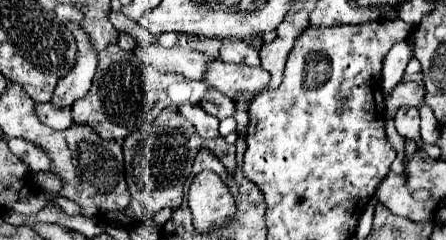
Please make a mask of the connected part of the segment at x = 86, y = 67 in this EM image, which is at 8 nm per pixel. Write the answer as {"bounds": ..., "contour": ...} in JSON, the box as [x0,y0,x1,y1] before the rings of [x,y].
{"bounds":[51,23,97,109],"contour":[[[69,23],[77,43],[79,43],[79,53],[77,53],[77,65],[71,69],[69,75],[65,75],[59,83],[57,89],[53,91],[51,103],[59,109],[73,107],[75,101],[85,97],[91,89],[91,79],[97,69],[97,51],[91,47],[89,37],[79,29],[75,23]]]}

